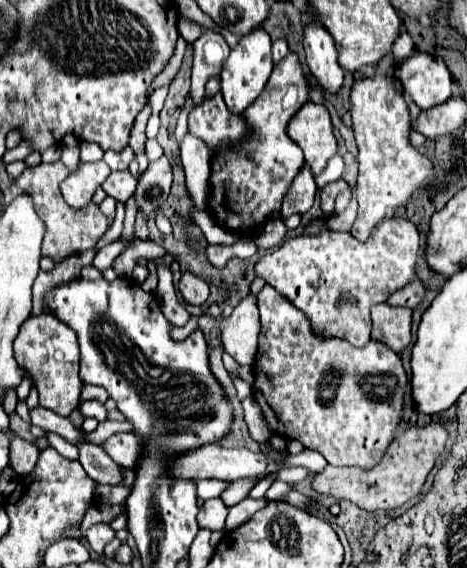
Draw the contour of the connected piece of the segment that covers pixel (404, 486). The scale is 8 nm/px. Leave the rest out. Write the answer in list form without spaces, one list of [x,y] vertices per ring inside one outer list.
[[[427,424],[423,428],[407,428],[399,438],[395,438],[389,444],[389,448],[385,450],[385,456],[369,472],[365,472],[361,468],[327,466],[325,470],[321,470],[319,474],[313,476],[311,488],[321,494],[335,496],[339,500],[343,500],[343,498],[351,500],[353,504],[357,504],[363,510],[399,508],[409,498],[419,494],[437,456],[445,448],[445,440],[447,440],[447,432],[441,424]]]

